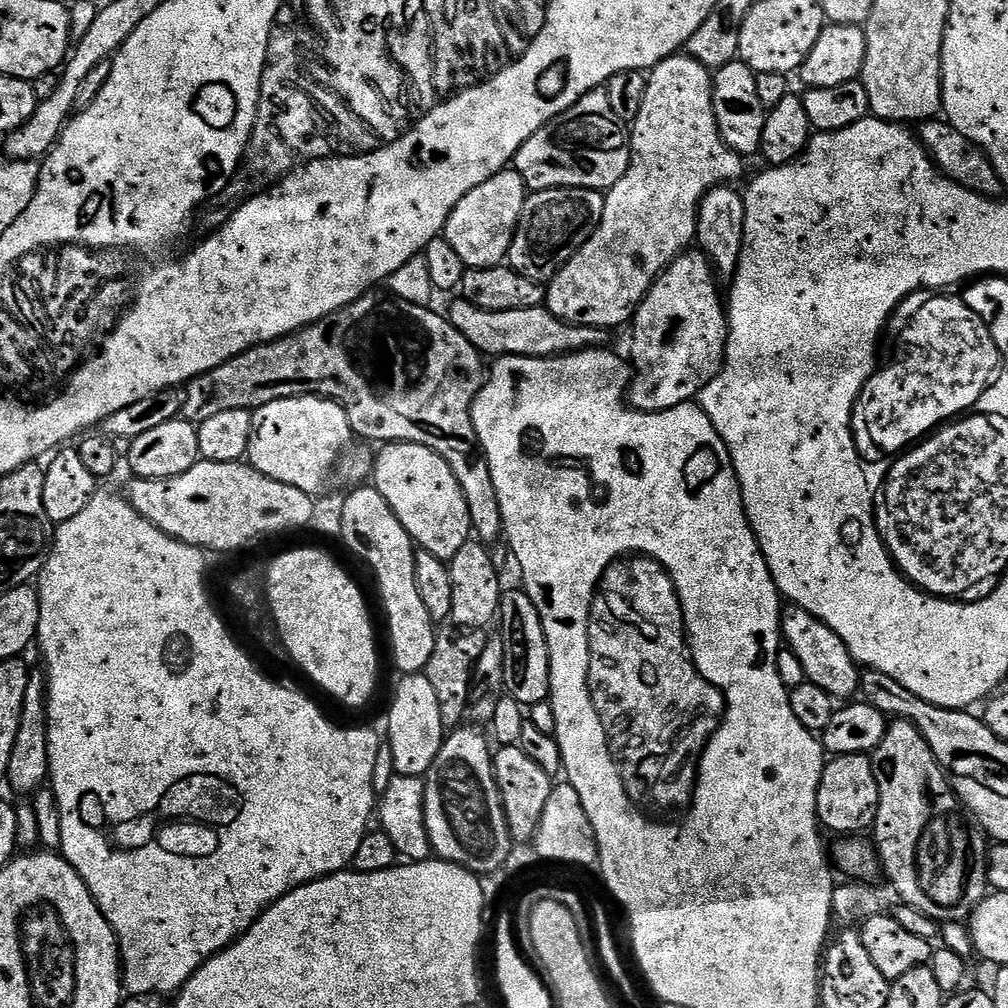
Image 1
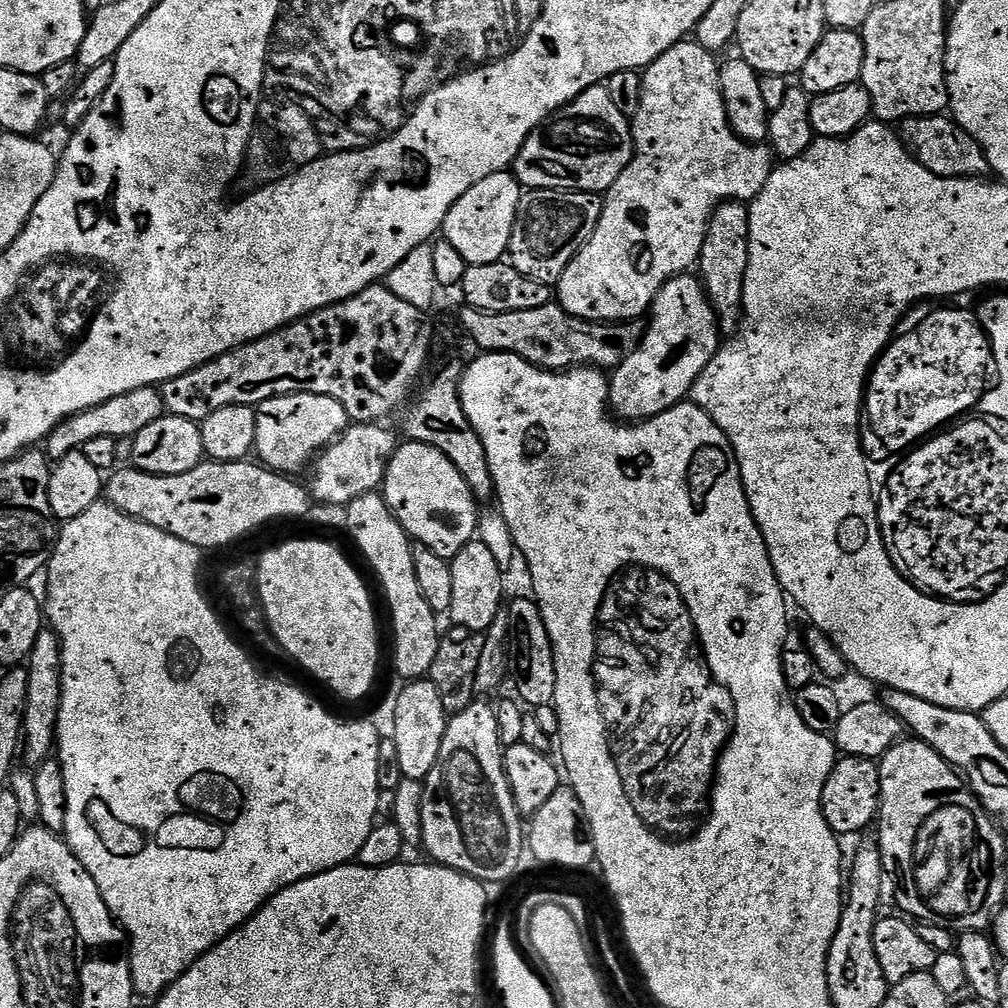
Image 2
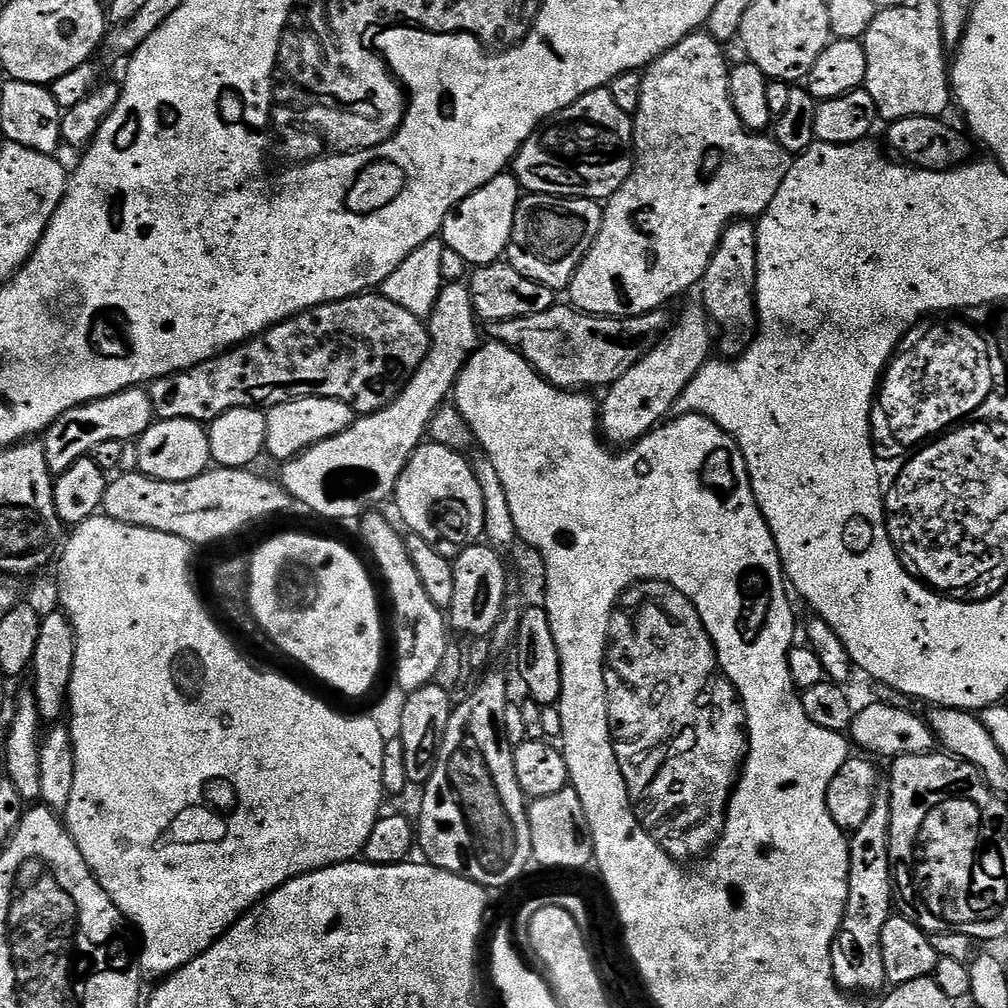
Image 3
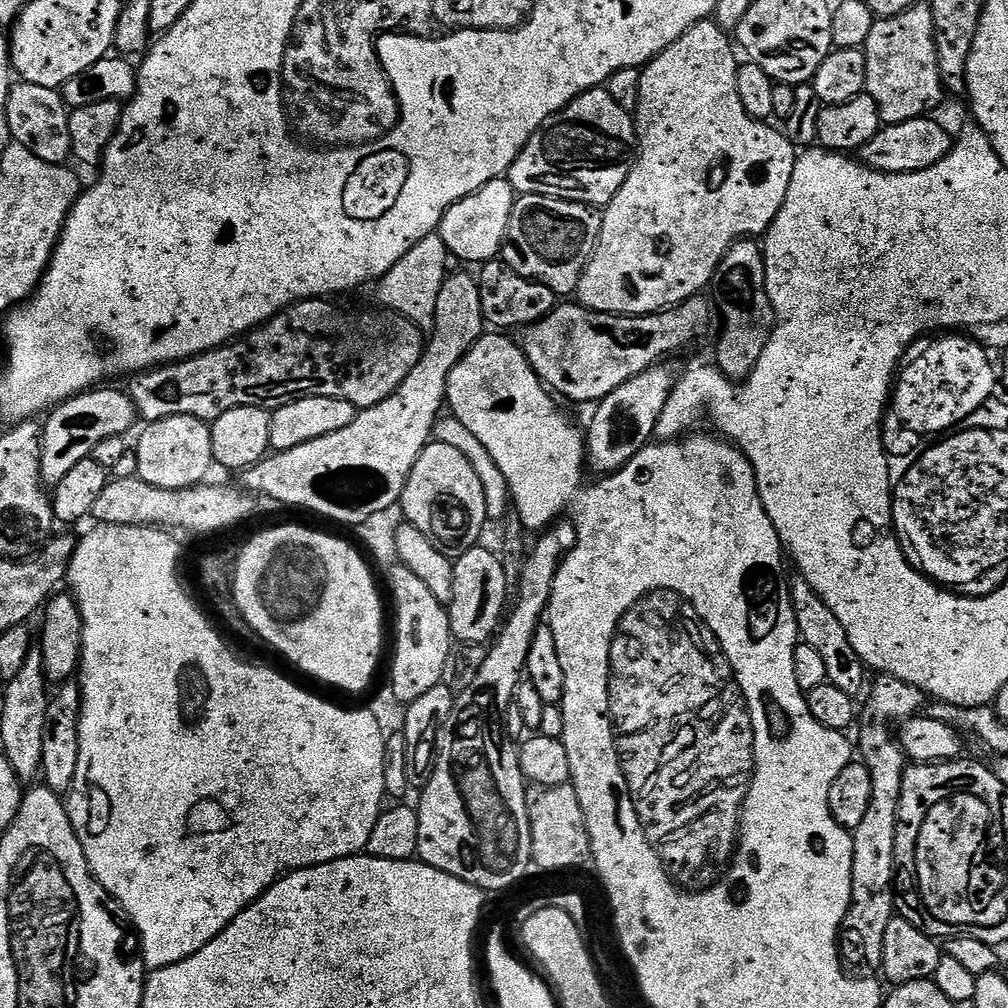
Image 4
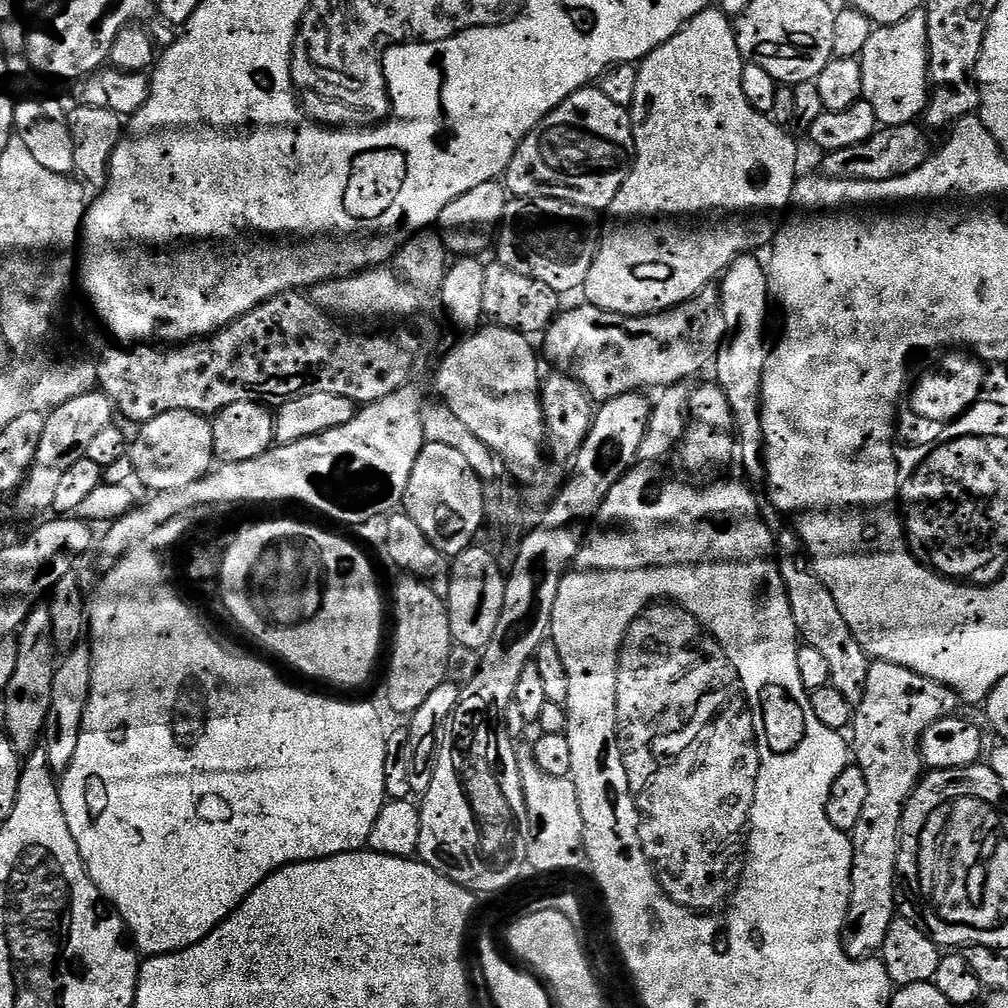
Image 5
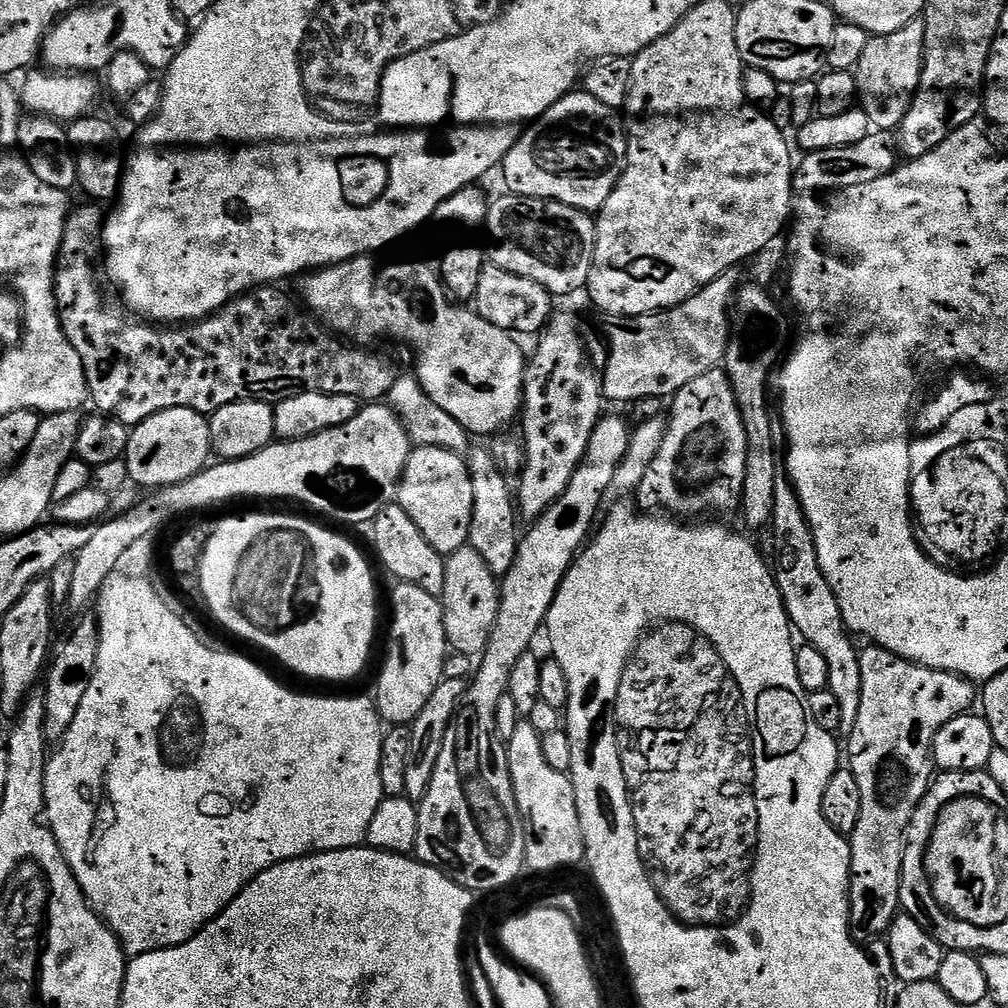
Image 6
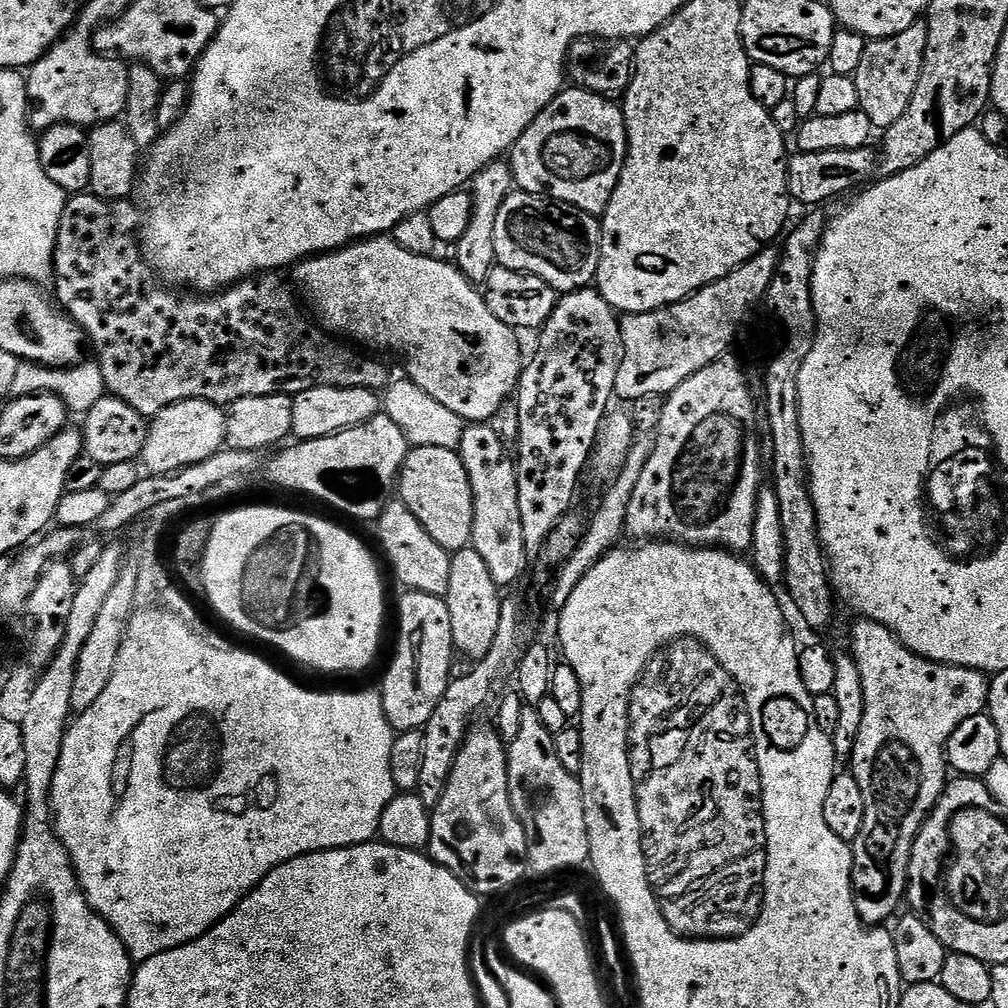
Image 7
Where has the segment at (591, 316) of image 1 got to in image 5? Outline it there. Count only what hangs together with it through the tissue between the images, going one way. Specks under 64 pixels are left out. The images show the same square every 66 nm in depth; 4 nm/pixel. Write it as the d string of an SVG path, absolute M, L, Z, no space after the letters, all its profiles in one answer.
M716 6L707 8L705 12L699 12L693 20L685 24L681 32L674 34L674 38L670 38L662 46L654 49L649 56L639 61L638 90L634 90L634 102L630 109L636 155L630 174L626 182L622 182L622 190L618 190L610 209L610 215L614 219L628 221L618 225L609 236L607 233L601 239L594 262L590 266L590 274L586 274L586 282L582 289L583 299L587 303L623 316L648 316L652 312L664 312L676 304L693 300L703 288L719 281L738 257L755 253L757 251L755 248L767 249L775 240L782 224L782 217L789 211L792 191L796 188L798 179L796 163L800 160L800 152L796 149L795 142L791 140L793 137L777 124L771 115L754 110L754 106L746 102L746 94L742 90L742 70L745 63L744 56L738 50L733 21Z

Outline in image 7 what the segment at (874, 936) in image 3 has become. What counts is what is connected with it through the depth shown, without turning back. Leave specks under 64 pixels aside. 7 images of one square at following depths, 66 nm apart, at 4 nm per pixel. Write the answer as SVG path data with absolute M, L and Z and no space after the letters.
M863 618L855 622L850 655L858 662L858 674L862 674L866 714L862 714L862 730L858 730L858 742L854 742L850 771L862 789L866 818L858 838L850 844L852 893L860 921L869 926L884 926L901 911L900 904L902 908L905 903L914 842L950 782L948 740L966 718L974 718L987 709L990 680L976 668L939 664L914 654L890 629L878 622Z

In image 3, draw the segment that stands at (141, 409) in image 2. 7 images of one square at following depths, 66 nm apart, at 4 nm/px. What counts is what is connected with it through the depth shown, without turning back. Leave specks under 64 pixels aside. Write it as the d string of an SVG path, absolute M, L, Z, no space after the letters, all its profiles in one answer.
M143 387L128 388L101 400L92 400L77 408L66 410L43 433L46 462L53 474L70 470L74 462L87 457L94 446L111 440L135 441L154 422L156 411Z

